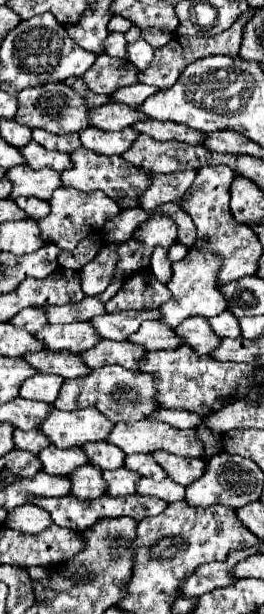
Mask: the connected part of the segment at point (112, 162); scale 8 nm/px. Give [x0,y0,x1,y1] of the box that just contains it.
[62,148,150,208]

